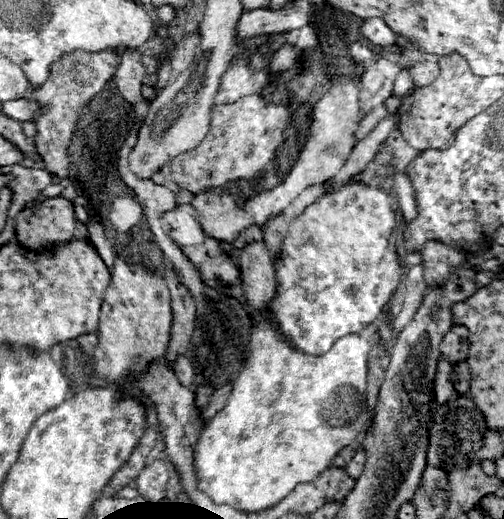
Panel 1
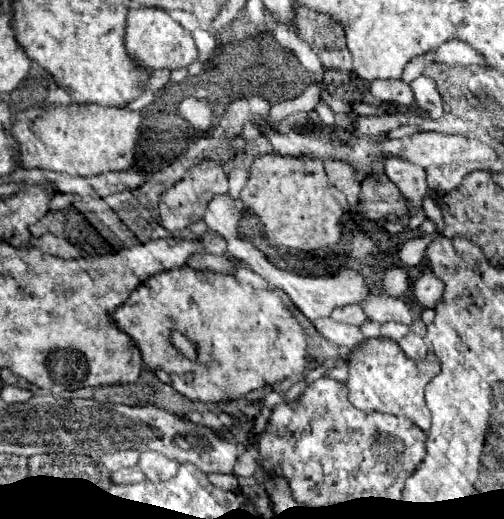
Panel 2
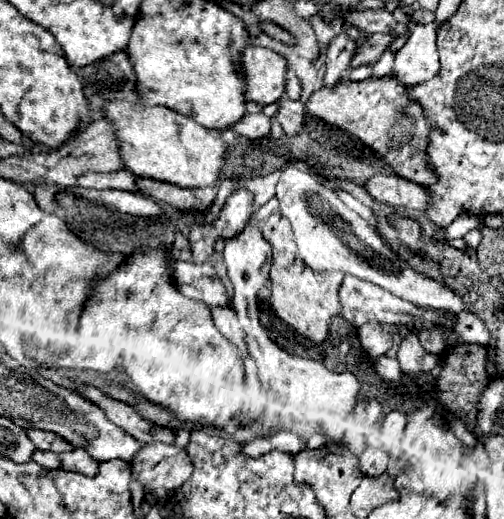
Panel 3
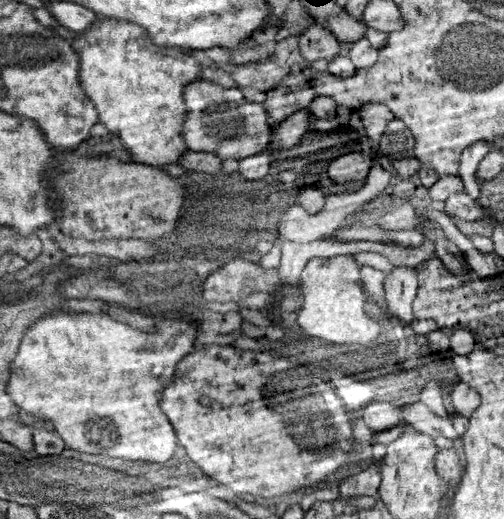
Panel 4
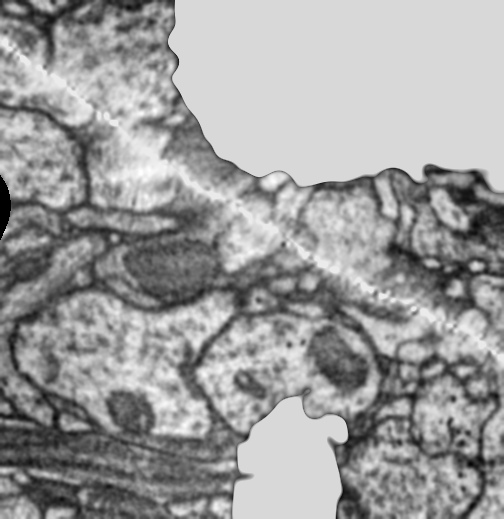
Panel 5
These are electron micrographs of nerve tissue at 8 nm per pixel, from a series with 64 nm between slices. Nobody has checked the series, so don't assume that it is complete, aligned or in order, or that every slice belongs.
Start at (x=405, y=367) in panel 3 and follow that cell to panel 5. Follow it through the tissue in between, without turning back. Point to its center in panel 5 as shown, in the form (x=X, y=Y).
(x=450, y=214)

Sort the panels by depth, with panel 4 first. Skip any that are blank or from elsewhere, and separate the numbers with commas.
4, 5, 2, 1, 3

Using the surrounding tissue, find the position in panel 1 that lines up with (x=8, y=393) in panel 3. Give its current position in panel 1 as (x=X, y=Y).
(x=401, y=433)

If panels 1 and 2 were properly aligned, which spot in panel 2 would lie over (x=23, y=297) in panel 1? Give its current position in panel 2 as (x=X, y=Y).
(x=81, y=24)

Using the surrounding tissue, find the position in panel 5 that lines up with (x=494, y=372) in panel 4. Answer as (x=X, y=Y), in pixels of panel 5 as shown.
(x=501, y=295)

